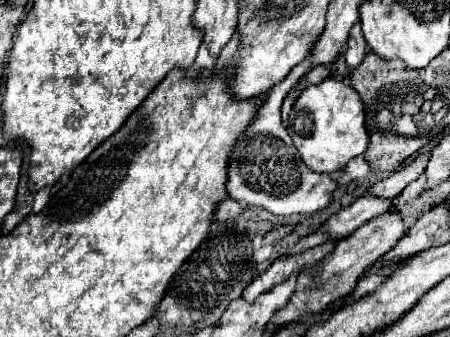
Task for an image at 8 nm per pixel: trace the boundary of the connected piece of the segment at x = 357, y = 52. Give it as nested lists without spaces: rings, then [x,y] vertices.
[[[356,24],[356,26],[352,28],[346,46],[348,46],[348,48],[346,48],[346,54],[344,54],[346,64],[348,64],[350,68],[352,68],[352,66],[358,66],[358,62],[362,62],[362,58],[364,58],[366,52],[368,52],[368,44],[366,44],[366,40],[364,40],[364,36],[362,36],[360,24]]]

